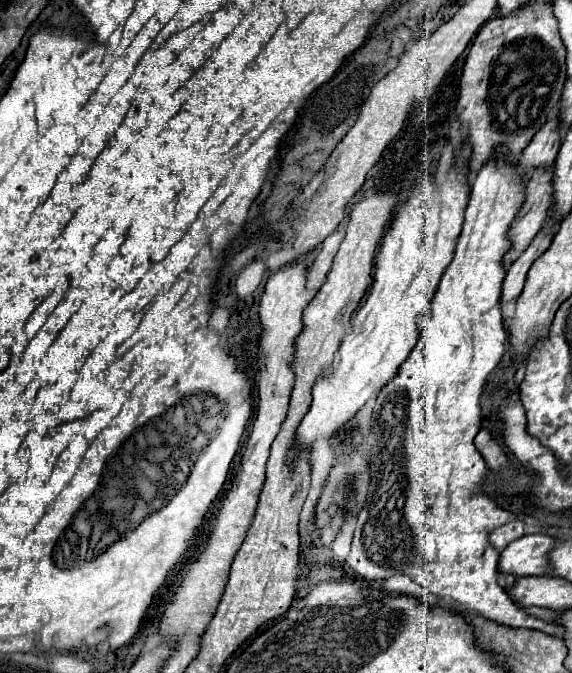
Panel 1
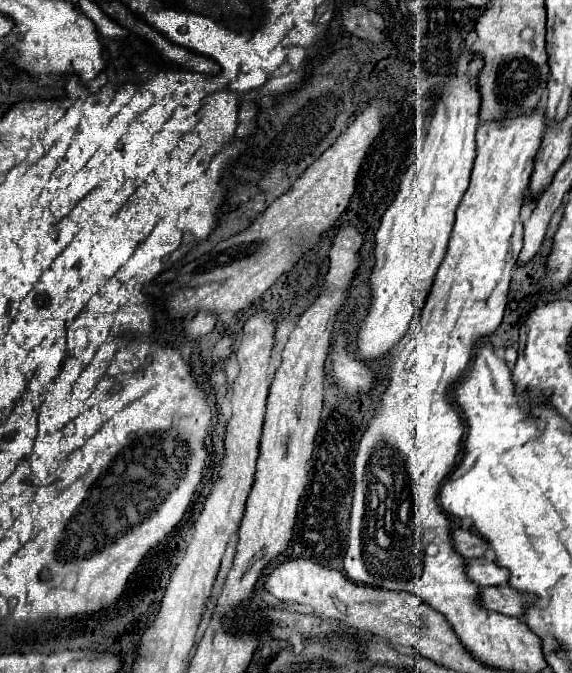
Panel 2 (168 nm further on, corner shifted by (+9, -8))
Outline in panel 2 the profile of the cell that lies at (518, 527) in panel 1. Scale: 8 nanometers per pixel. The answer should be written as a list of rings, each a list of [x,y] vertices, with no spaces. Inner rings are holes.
[[[465,528],[453,530],[451,538],[453,538],[455,552],[461,554],[463,558],[481,558],[487,550],[487,542],[479,534]]]

